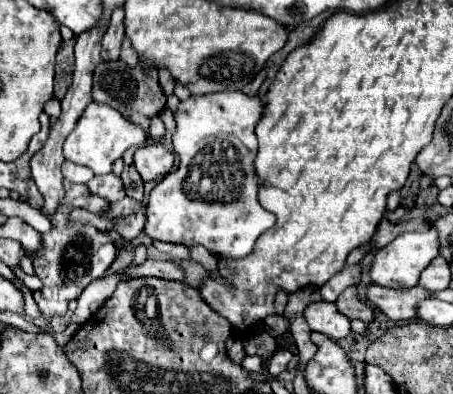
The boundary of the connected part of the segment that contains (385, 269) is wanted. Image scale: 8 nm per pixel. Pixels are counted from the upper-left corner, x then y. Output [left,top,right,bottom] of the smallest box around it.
[369,231,437,289]

